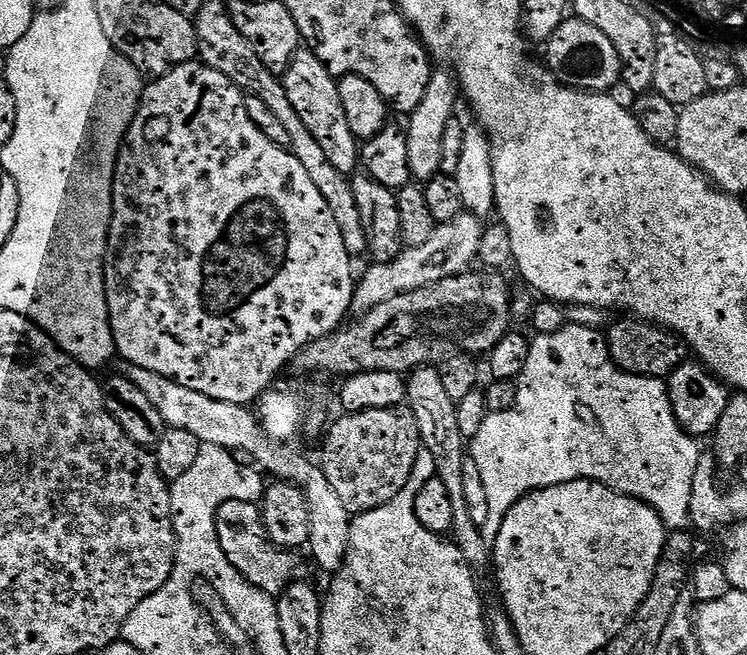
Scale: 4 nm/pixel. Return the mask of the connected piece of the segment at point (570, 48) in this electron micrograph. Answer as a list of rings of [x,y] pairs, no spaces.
[[[569,18],[554,30],[554,34],[546,42],[548,61],[546,67],[561,84],[569,88],[579,88],[582,92],[599,92],[608,94],[615,84],[622,80],[622,61],[614,42],[598,30],[598,26],[590,26],[590,22],[582,22]]]

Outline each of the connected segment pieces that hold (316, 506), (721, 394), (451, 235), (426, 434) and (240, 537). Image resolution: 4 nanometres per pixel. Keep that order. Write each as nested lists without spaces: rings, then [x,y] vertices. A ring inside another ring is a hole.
[[[129,367],[126,375],[129,380],[154,402],[158,414],[162,414],[165,425],[168,428],[186,430],[194,434],[194,438],[200,440],[201,445],[213,444],[219,448],[226,448],[233,453],[245,452],[253,456],[265,473],[273,472],[275,479],[287,482],[303,488],[308,498],[310,510],[310,538],[307,547],[312,548],[312,556],[328,572],[336,572],[345,567],[350,542],[350,530],[352,529],[353,517],[342,506],[342,498],[334,491],[334,486],[326,478],[323,467],[319,463],[311,464],[304,456],[298,453],[284,442],[271,440],[264,432],[258,419],[257,413],[251,407],[243,404],[231,404],[230,402],[218,402],[214,398],[206,398],[206,394],[198,394],[198,390],[186,390],[186,386],[178,386],[170,378],[162,378],[162,374],[154,374],[150,370]]]
[[[622,318],[612,329],[606,332],[608,349],[612,354],[612,360],[623,372],[629,372],[635,376],[654,376],[667,378],[668,397],[672,399],[672,409],[680,424],[692,436],[703,438],[711,437],[715,433],[722,414],[726,414],[726,406],[730,399],[729,389],[720,376],[713,374],[703,363],[684,364],[672,377],[668,377],[676,367],[684,360],[686,344],[675,332],[660,327],[639,318]]]
[[[462,211],[452,220],[437,223],[434,234],[430,234],[430,239],[422,242],[422,246],[405,247],[398,258],[385,264],[373,263],[364,277],[361,275],[356,281],[351,315],[356,318],[365,316],[382,302],[390,302],[402,294],[410,294],[414,290],[428,288],[431,284],[465,275],[471,269],[468,267],[477,263],[485,229],[486,224],[481,217]]]
[[[425,366],[417,368],[407,377],[408,395],[406,397],[407,407],[412,409],[414,418],[418,418],[418,430],[420,431],[420,443],[430,455],[436,459],[435,475],[450,490],[450,498],[454,502],[454,522],[450,533],[451,539],[462,550],[466,562],[473,569],[489,567],[490,544],[484,541],[481,525],[470,518],[466,498],[462,490],[462,466],[466,459],[466,437],[462,430],[458,430],[458,414],[456,413],[457,401],[446,394],[446,386],[442,382],[442,374],[439,367]]]
[[[237,498],[228,500],[218,510],[216,515],[216,533],[220,539],[222,550],[226,558],[235,566],[238,571],[258,590],[262,590],[267,596],[276,598],[287,593],[289,585],[297,579],[296,560],[291,551],[287,548],[280,548],[268,537],[268,531],[264,528],[264,514],[259,503],[248,498]]]

